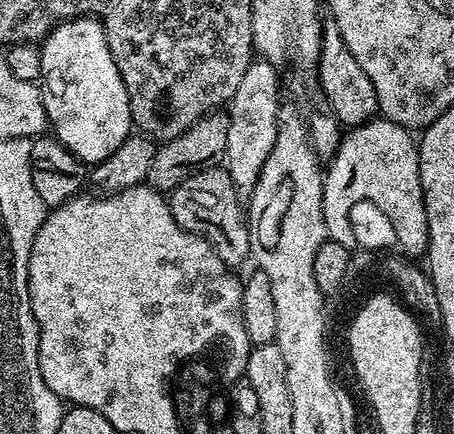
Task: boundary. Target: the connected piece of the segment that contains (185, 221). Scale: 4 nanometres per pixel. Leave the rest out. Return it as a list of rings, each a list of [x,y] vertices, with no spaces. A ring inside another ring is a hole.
[[[227,167],[202,168],[185,176],[178,187],[172,189],[167,202],[174,222],[178,222],[178,226],[187,232],[202,237],[229,268],[239,269],[239,264],[249,259],[252,247],[248,237],[246,210]]]

